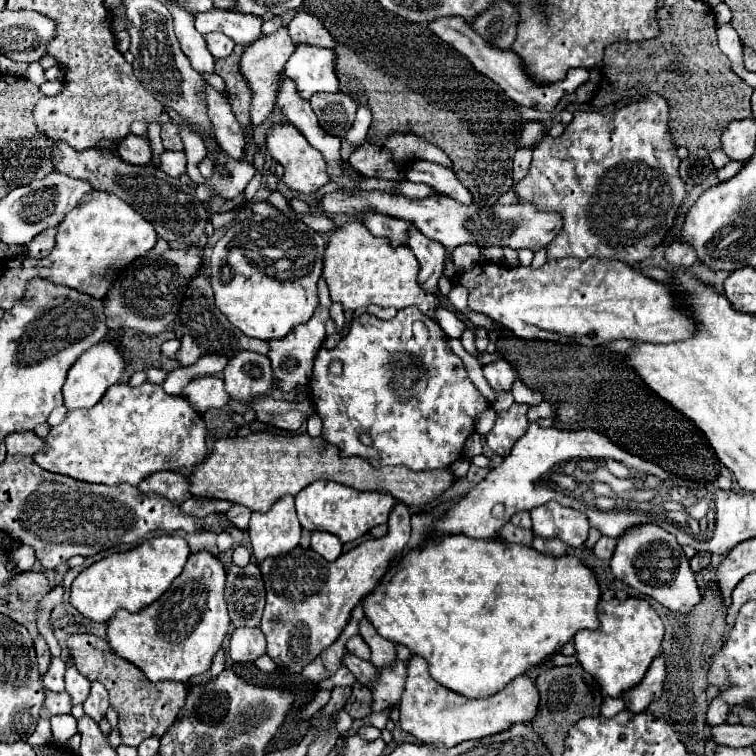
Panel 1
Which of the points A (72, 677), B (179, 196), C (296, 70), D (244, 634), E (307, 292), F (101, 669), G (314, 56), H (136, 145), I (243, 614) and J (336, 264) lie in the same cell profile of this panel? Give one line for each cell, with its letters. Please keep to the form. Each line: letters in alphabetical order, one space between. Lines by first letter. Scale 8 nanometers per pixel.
A
B
C G
D
E
F
H
I
J

